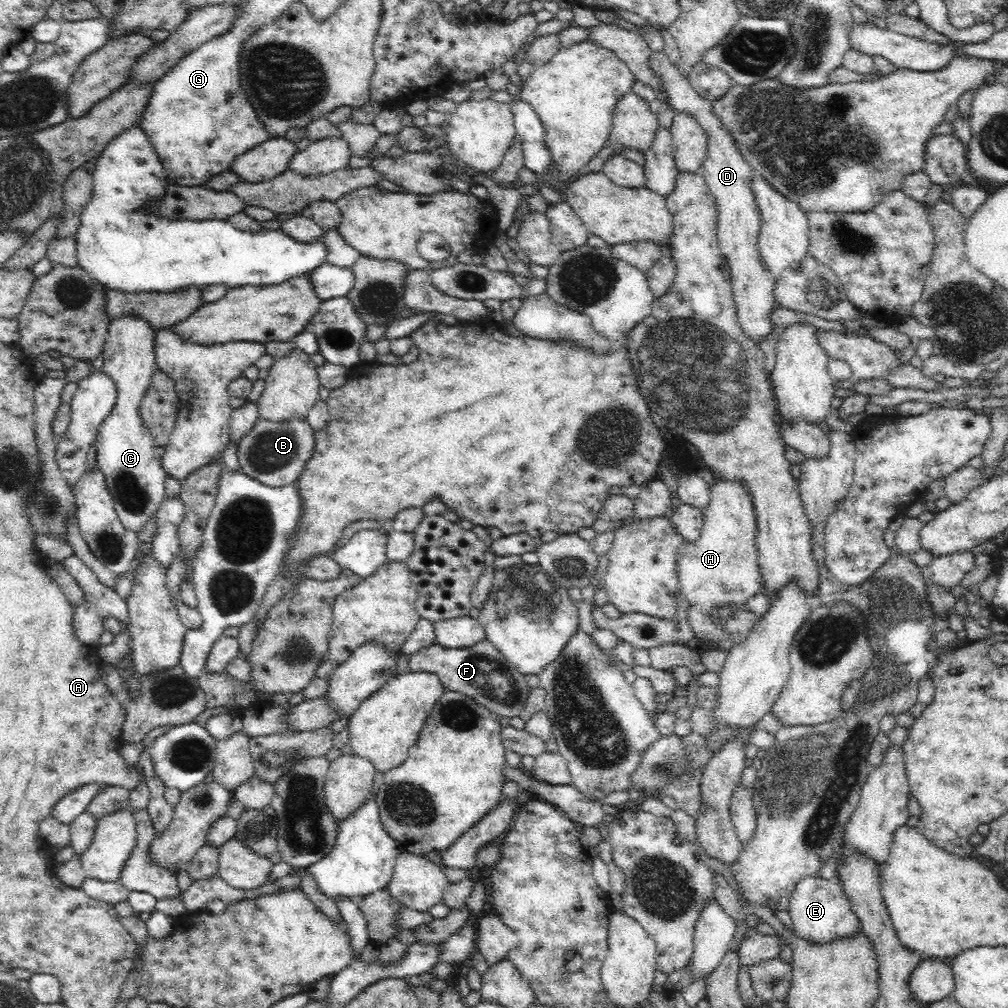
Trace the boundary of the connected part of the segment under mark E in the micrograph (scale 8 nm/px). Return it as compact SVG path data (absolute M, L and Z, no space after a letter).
M808 876L800 880L790 899L788 912L794 922L793 931L796 936L814 945L824 945L842 939L843 936L858 934L861 928L859 919L845 896L841 882L836 877L824 880L816 876Z

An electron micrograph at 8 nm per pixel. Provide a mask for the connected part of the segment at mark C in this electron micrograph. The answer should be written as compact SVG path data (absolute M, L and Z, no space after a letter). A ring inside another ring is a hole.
M118 316L108 325L101 357L102 372L113 380L116 387L116 404L98 430L96 465L104 475L107 489L113 496L115 511L124 527L131 532L142 530L152 514L156 513L165 498L164 482L167 473L155 453L151 433L140 417L140 406L150 386L157 366L154 354L154 330L139 316Z

